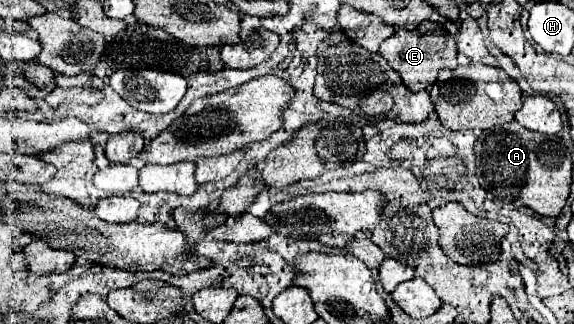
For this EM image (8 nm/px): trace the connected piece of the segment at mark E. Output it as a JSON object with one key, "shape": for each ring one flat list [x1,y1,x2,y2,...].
{"shape":[[424,20,414,30,396,30,388,40,384,40,380,44,378,52,400,74,402,82,412,92,420,92,420,90,432,86,436,82,436,76,440,70,456,68,456,42,454,42,452,34,442,30,442,26,432,20]]}

